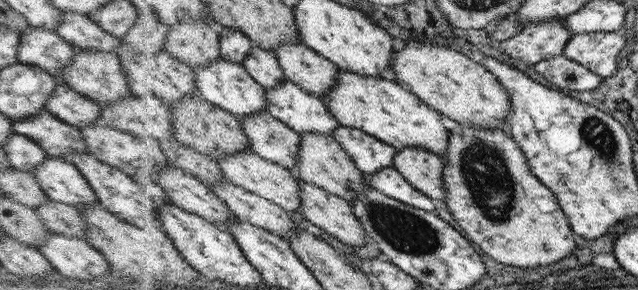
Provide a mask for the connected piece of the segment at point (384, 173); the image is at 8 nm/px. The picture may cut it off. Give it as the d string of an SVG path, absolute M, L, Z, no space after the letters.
M393 166L385 168L372 176L372 185L390 198L396 198L406 204L418 207L420 210L434 212L434 204L429 196L418 191L413 184Z

